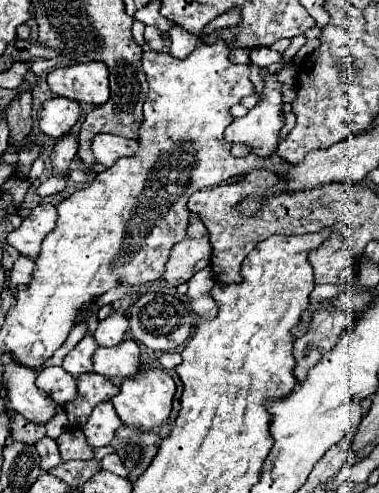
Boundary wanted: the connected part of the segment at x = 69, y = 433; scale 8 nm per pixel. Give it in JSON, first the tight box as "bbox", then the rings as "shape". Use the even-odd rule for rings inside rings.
{"bbox":[58,429,94,461],"shape":[[[66,429],[58,439],[58,449],[62,455],[62,461],[72,461],[72,459],[92,459],[94,449],[86,443],[86,437],[82,435],[80,429]]]}

